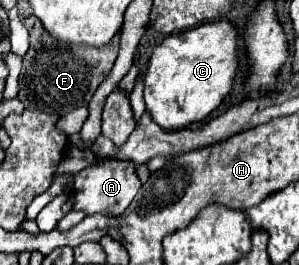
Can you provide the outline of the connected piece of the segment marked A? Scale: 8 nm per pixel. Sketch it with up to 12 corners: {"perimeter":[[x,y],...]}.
{"perimeter":[[133,162],[75,174],[75,210],[119,216],[139,192]]}

